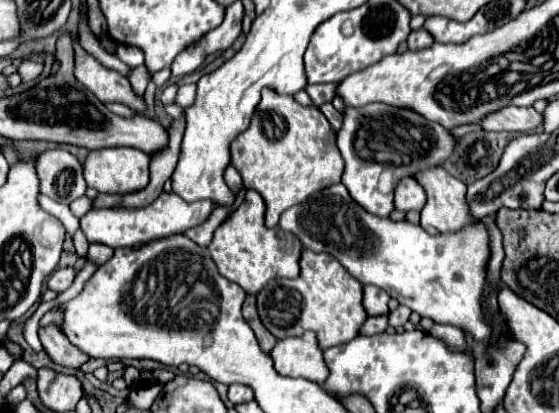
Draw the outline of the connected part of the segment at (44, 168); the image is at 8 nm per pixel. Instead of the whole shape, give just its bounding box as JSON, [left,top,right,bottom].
[36,148,88,204]

